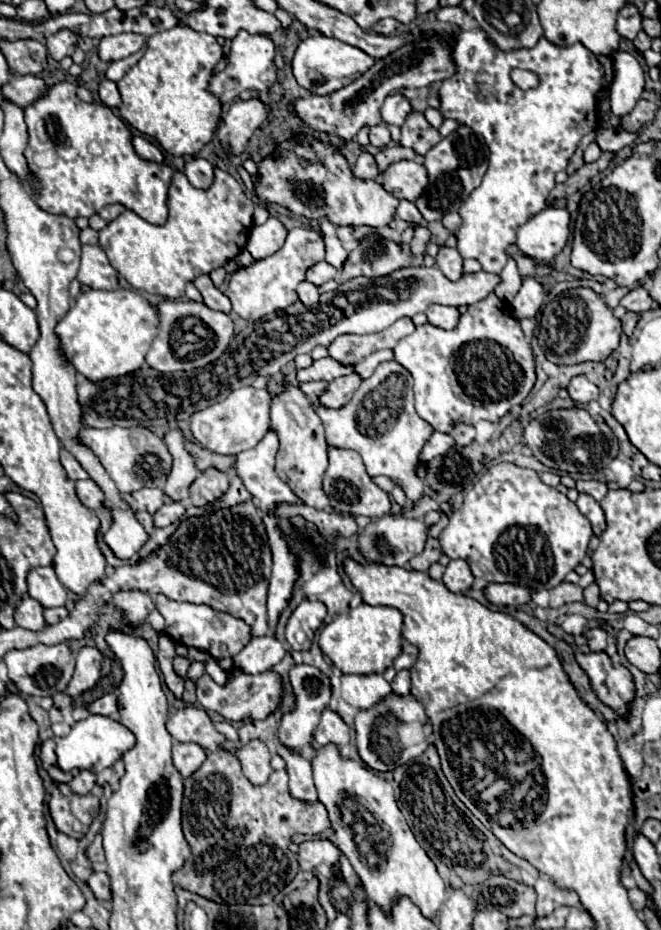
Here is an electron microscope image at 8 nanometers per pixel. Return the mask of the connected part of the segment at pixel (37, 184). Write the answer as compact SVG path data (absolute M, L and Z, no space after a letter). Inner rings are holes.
M59 82L51 86L47 98L25 108L25 122L29 128L25 158L33 176L33 198L39 208L69 218L91 218L99 208L123 204L151 224L167 222L167 188L175 170L167 164L151 164L151 160L135 156L131 130L105 104L87 104L77 96L75 84ZM45 152L55 154L53 166L35 164L35 156Z

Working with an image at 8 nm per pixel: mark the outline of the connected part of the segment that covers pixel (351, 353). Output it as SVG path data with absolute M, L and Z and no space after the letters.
M399 318L393 326L377 334L343 334L329 344L329 356L345 366L355 366L369 354L385 348L395 348L395 344L413 332L411 318Z

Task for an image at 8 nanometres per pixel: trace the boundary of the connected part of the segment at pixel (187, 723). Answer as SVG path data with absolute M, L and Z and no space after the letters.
M195 706L181 708L169 716L167 730L177 742L195 742L209 752L217 750L225 742L225 736L213 726L207 712Z

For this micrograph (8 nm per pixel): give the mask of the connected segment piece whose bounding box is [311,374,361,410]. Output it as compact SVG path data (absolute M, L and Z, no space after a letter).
M357 374L351 376L343 376L343 378L335 378L333 382L329 382L327 390L323 392L323 396L319 396L317 402L311 402L313 408L317 406L325 406L325 408L343 408L343 404L347 404L353 396L353 392L359 388L361 380Z

